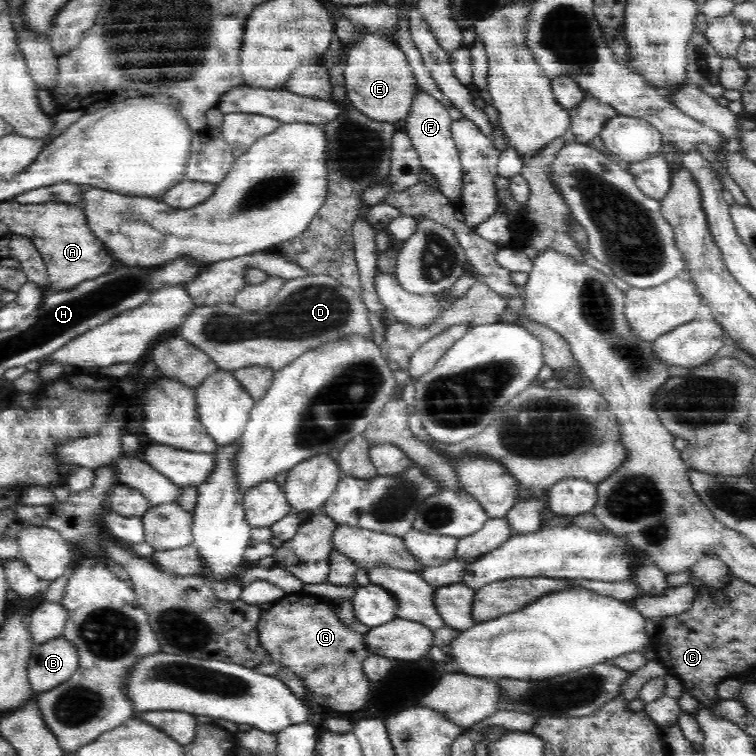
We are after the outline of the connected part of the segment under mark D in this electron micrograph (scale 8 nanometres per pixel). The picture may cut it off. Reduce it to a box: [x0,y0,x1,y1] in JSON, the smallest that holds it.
[182,274,372,371]

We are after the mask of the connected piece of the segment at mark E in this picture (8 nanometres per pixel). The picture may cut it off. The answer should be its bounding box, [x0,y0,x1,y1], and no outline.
[344,34,416,124]

